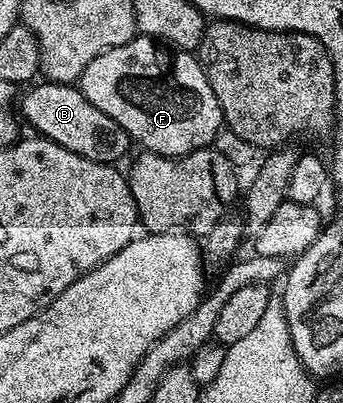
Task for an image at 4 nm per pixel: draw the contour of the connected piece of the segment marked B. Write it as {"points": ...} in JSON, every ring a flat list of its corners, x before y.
{"points":[[42,82,28,86,28,91,24,95,22,92,21,95,21,119,26,126,28,123,35,130,32,132,89,161,115,165,120,162,118,159,128,158,127,150,133,147,132,139,125,133,125,129,121,129,121,125,117,125,117,121,113,121,113,117,101,113,101,109,97,109,93,101,85,98,78,86,70,83]]}

